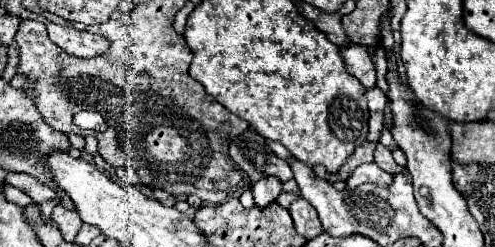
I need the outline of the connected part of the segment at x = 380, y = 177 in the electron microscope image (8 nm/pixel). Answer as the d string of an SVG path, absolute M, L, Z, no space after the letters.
M367 163L367 165L359 165L355 169L355 173L347 179L347 189L355 189L363 183L377 183L381 187L389 187L391 181L393 181L393 177L389 173L379 169L375 163Z

